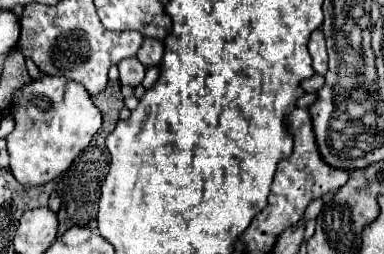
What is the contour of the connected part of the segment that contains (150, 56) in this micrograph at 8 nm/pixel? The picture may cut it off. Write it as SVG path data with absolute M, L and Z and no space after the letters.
M143 37L143 45L137 51L137 59L145 65L145 67L155 67L161 63L163 59L163 43L155 41L151 37Z

